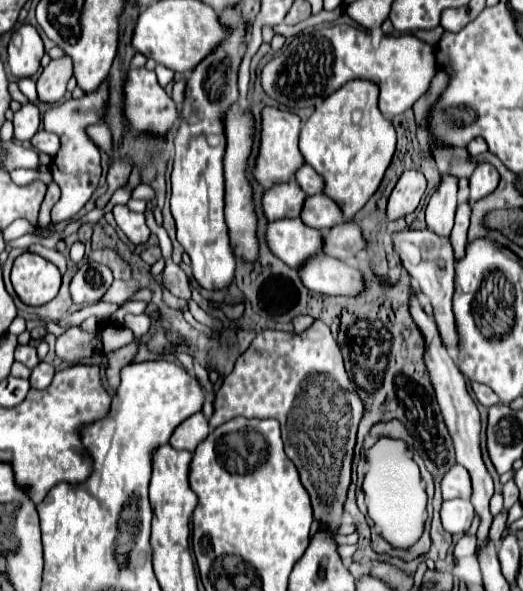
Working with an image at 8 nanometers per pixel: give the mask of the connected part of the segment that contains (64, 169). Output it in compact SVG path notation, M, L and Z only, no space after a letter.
M106 79L98 89L84 93L80 99L68 99L62 105L54 105L42 117L44 129L56 133L62 139L62 147L56 153L54 163L52 163L54 181L62 189L62 197L52 209L54 225L60 221L72 219L86 205L86 201L94 195L94 191L98 187L98 181L102 175L102 165L100 165L102 157L100 157L98 145L86 133L86 127L104 121L104 117L108 115L108 97L110 97L110 87L108 87L108 79Z

